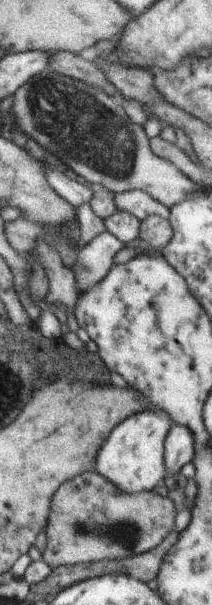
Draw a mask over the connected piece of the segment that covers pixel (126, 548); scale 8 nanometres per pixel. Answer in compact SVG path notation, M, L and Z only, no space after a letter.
M92 470L83 473L74 480L67 481L58 493L55 493L54 502L51 505L51 516L46 527L48 545L44 551L44 560L53 568L59 566L73 566L86 562L91 564L96 560L107 559L107 557L131 558L143 555L159 545L161 539L167 537L167 533L173 532L175 527L175 508L173 500L164 495L161 489L153 489L140 492L138 495L113 495L118 492L117 485L111 483L107 477L103 479L100 474Z

